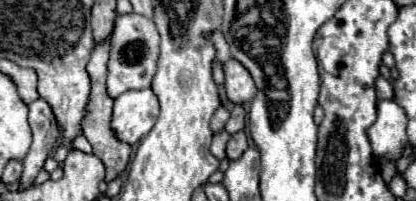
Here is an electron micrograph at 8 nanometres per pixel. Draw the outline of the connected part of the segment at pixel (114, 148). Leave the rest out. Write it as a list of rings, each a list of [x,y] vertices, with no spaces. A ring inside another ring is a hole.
[[[110,37],[104,39],[102,43],[94,45],[92,59],[88,63],[88,75],[92,79],[92,93],[90,93],[90,103],[88,103],[88,109],[86,109],[86,117],[82,121],[82,133],[84,133],[84,137],[94,147],[94,155],[106,165],[106,183],[110,183],[112,179],[116,179],[118,175],[124,173],[124,169],[126,169],[126,165],[130,161],[130,153],[132,153],[132,147],[128,143],[122,143],[114,135],[114,129],[110,127],[114,99],[106,91],[106,75],[108,75],[106,67],[108,67],[108,59],[110,59]]]

